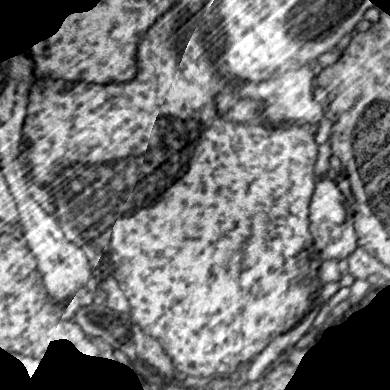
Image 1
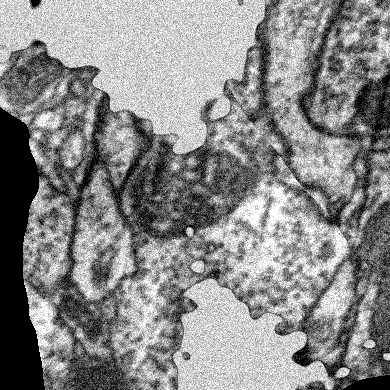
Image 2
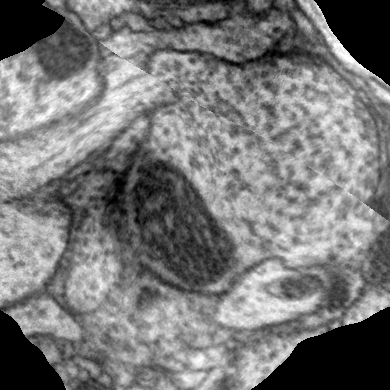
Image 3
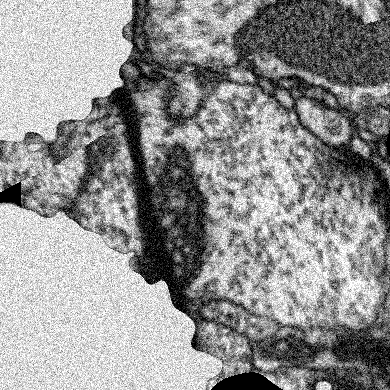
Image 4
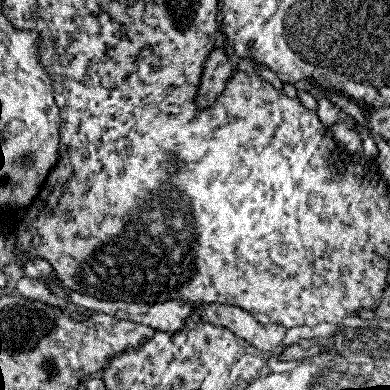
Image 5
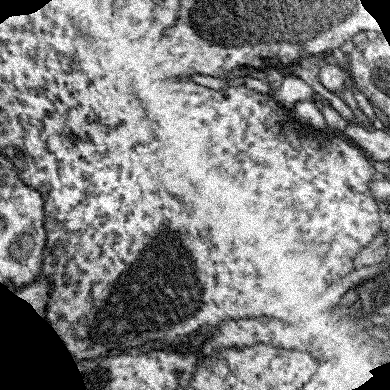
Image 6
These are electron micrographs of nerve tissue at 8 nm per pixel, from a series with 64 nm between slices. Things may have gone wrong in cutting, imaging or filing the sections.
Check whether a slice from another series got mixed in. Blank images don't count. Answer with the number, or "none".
none

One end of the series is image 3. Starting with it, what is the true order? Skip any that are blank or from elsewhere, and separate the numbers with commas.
3, 2, 1, 4, 5, 6

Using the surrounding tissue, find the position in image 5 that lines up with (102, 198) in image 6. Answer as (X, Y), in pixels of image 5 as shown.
(107, 144)

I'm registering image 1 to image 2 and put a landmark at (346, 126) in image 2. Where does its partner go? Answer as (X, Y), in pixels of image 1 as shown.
(289, 60)

